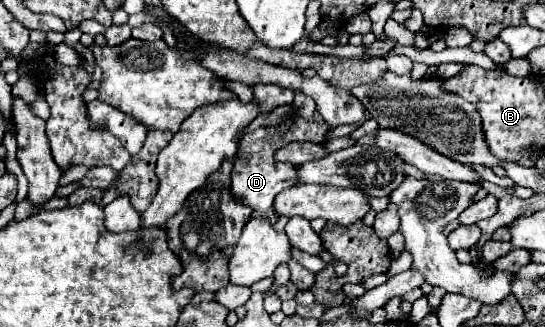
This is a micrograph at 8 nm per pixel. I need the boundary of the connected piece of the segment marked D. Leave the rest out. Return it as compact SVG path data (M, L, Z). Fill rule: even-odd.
M315 110L311 120L301 118L299 114L289 116L287 120L283 120L277 126L271 128L259 128L251 134L245 134L241 144L239 144L239 158L235 162L235 168L231 172L231 192L233 196L237 196L243 204L249 204L255 212L253 216L257 218L265 218L271 224L275 224L279 220L275 208L273 208L273 200L275 196L285 190L295 186L297 180L297 166L289 164L289 162L275 162L275 152L279 148L283 148L289 142L313 142L313 144L325 144L327 142L327 134L329 134L329 126L325 124L325 120L321 120L321 114Z

